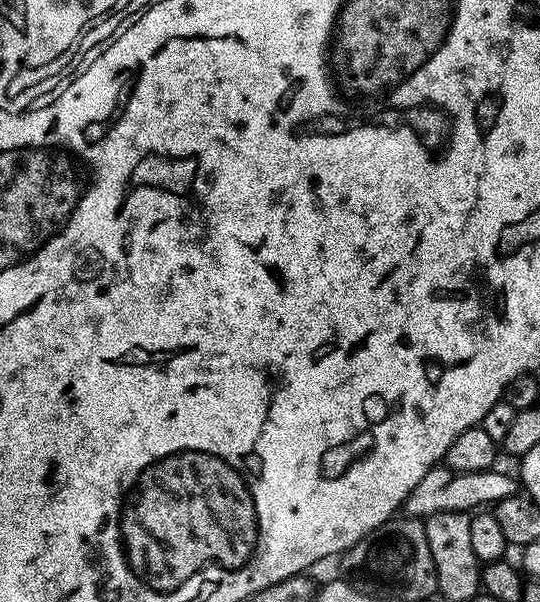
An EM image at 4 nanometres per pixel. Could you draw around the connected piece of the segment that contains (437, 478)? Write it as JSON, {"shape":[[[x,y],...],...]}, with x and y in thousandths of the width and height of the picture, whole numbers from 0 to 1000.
{"shape":[[[804,774],[776,804],[754,824],[746,847],[759,860],[789,862],[813,850],[876,850],[885,844],[911,842],[924,831],[939,831],[939,824],[959,819],[961,801],[956,792],[933,787],[928,777],[896,781],[894,784],[865,784],[841,787],[830,774]]]}

